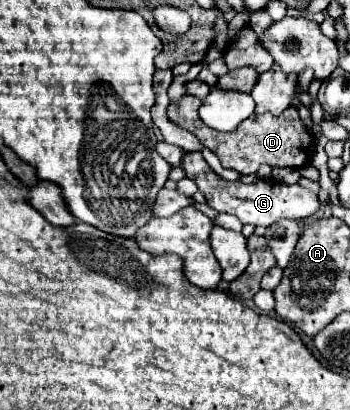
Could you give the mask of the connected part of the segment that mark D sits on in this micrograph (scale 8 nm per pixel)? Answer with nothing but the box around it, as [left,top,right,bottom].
[167,96,315,174]

